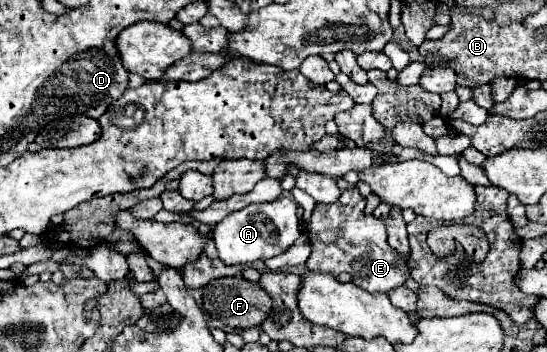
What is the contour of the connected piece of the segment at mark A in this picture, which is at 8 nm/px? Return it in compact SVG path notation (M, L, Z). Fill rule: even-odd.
M288 196L276 198L274 202L250 204L234 214L228 214L220 224L214 226L212 238L220 252L220 260L226 266L244 266L256 260L268 260L272 256L284 254L300 236L300 222L296 218L296 202Z

